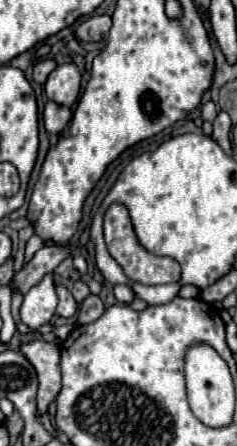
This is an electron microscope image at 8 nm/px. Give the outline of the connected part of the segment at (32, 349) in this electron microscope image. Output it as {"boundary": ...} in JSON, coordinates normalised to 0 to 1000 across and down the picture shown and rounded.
{"boundary":[[[173,760],[97,769],[80,791],[97,791],[156,832],[165,877],[156,877],[156,930],[181,930],[207,904],[241,890],[257,872],[257,832],[249,832],[249,778]]]}

